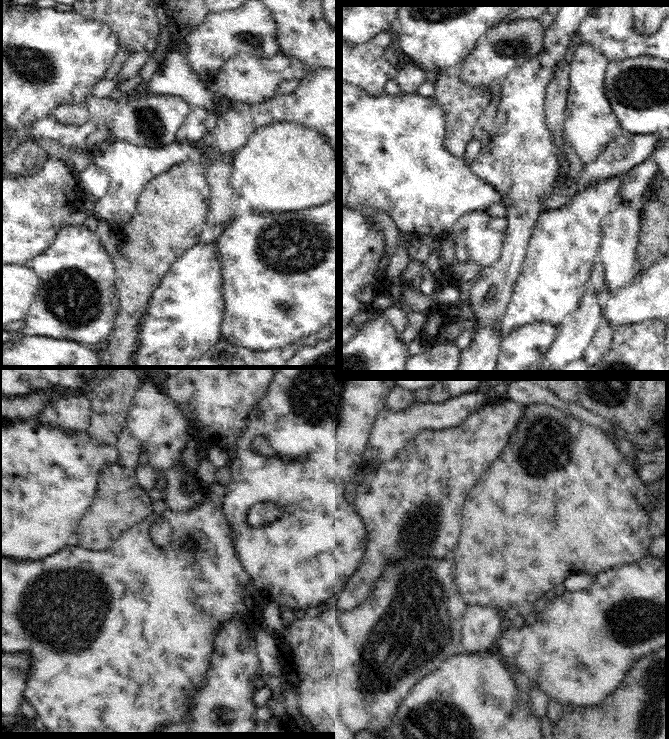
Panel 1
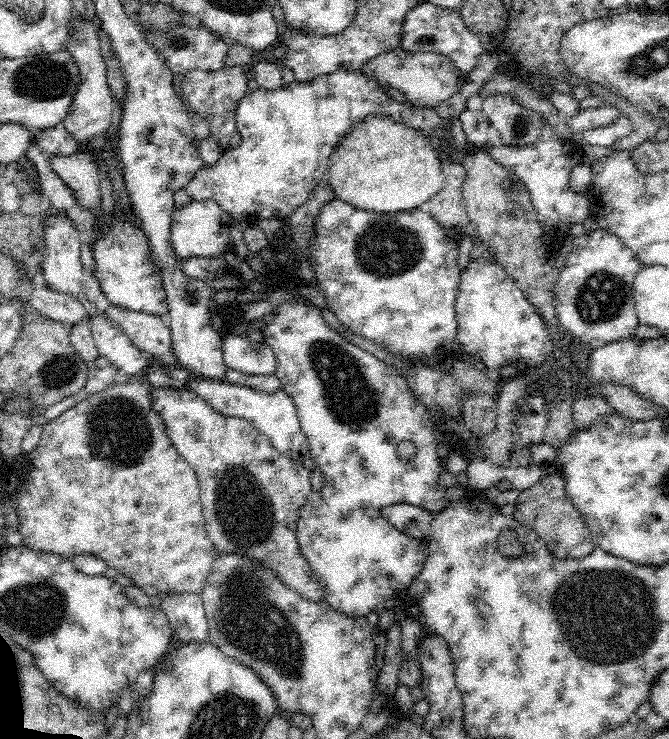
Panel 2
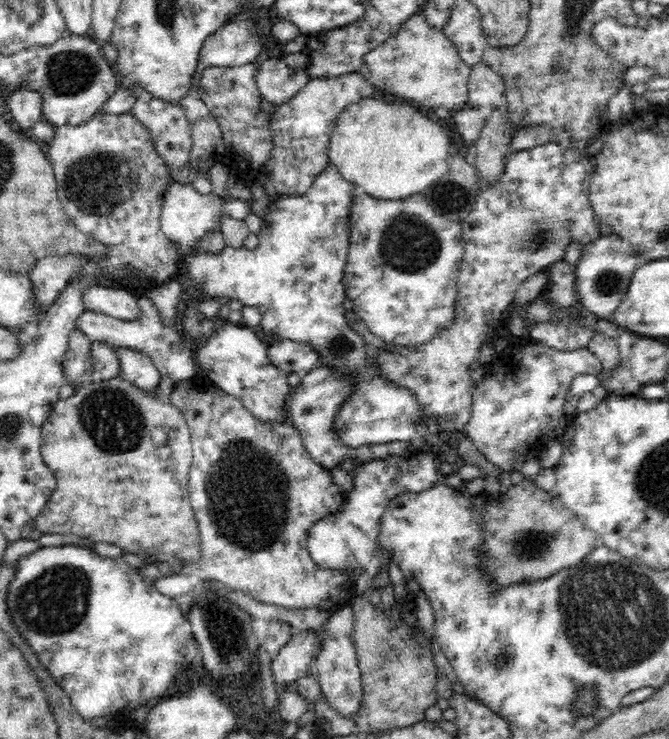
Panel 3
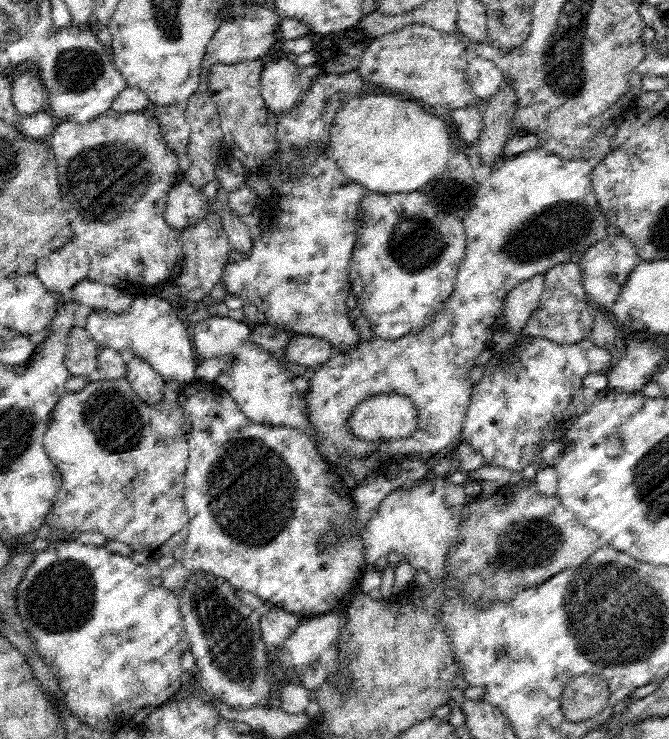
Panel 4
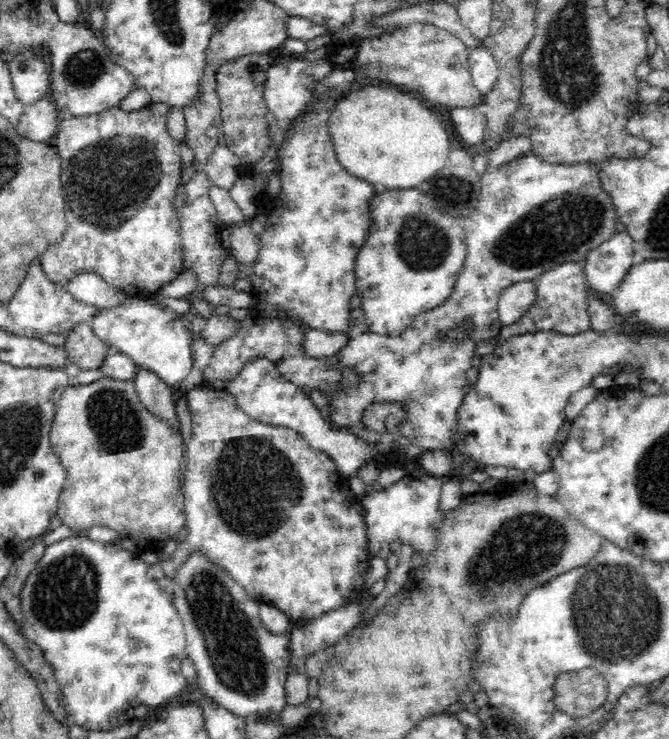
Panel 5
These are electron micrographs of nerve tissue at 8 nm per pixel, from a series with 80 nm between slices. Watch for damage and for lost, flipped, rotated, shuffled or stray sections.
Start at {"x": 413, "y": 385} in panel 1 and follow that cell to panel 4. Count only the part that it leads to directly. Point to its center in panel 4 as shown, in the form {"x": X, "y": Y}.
{"x": 309, "y": 351}

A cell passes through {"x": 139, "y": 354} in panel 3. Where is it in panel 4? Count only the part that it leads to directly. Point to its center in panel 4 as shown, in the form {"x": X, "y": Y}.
{"x": 150, "y": 387}

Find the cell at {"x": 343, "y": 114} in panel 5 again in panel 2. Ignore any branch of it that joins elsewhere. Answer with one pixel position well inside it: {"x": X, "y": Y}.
{"x": 382, "y": 165}

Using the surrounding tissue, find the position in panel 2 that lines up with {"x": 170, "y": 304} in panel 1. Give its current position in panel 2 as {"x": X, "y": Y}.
{"x": 500, "y": 309}

